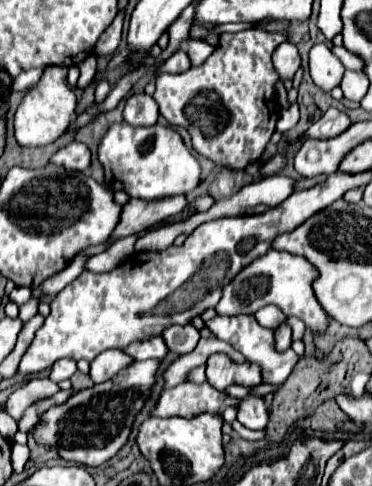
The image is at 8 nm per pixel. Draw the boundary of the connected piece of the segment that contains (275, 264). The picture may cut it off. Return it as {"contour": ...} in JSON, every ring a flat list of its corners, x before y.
{"contour":[[269,249,223,287,223,295,215,311,219,315,241,315,255,313,265,305,277,305,285,315,299,317,311,331,325,331,329,317,313,297,313,277,317,277,317,273,313,273,313,267,305,261,305,257]]}

